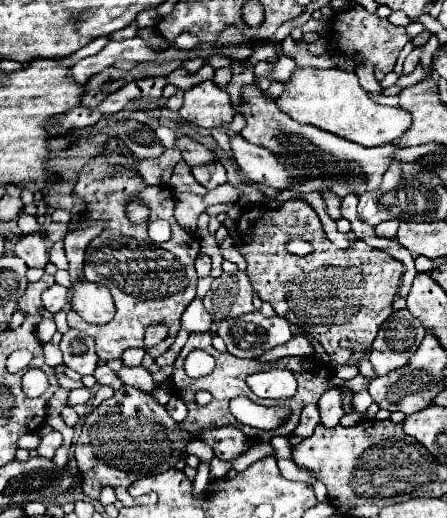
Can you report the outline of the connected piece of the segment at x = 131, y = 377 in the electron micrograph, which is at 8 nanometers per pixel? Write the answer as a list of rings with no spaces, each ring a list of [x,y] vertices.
[[[121,367],[117,371],[117,377],[123,381],[123,385],[131,385],[131,387],[141,389],[145,393],[155,389],[155,383],[145,367]]]

